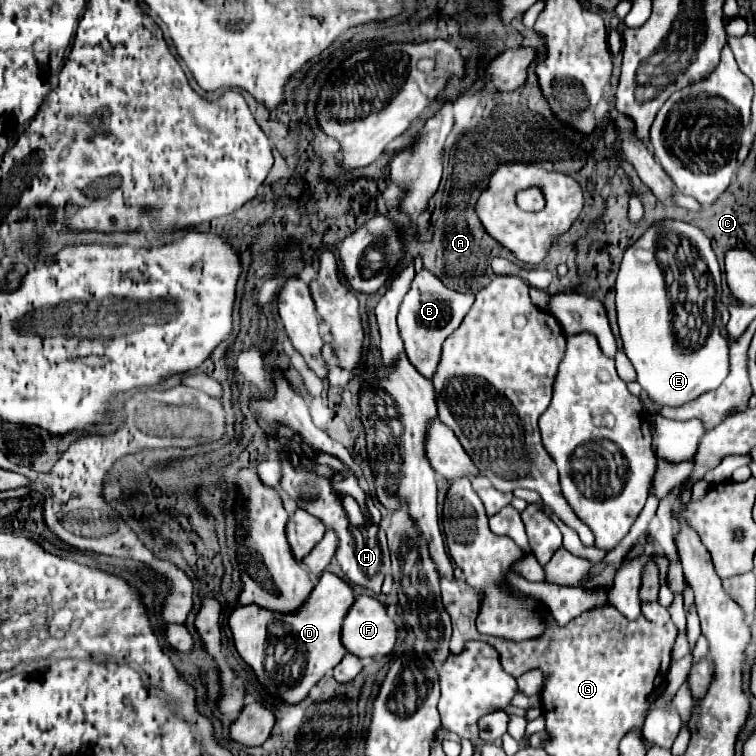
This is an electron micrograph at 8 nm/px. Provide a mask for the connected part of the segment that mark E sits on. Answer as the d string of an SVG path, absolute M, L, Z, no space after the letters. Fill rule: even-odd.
M667 219L651 225L623 255L617 275L617 323L625 355L637 371L639 385L649 393L651 401L661 405L683 405L697 399L701 393L717 389L729 371L727 341L721 337L721 315L715 309L715 299L721 297L721 271L709 239L695 225ZM665 231L675 231L683 243L685 263L679 273L659 271L657 241Z

